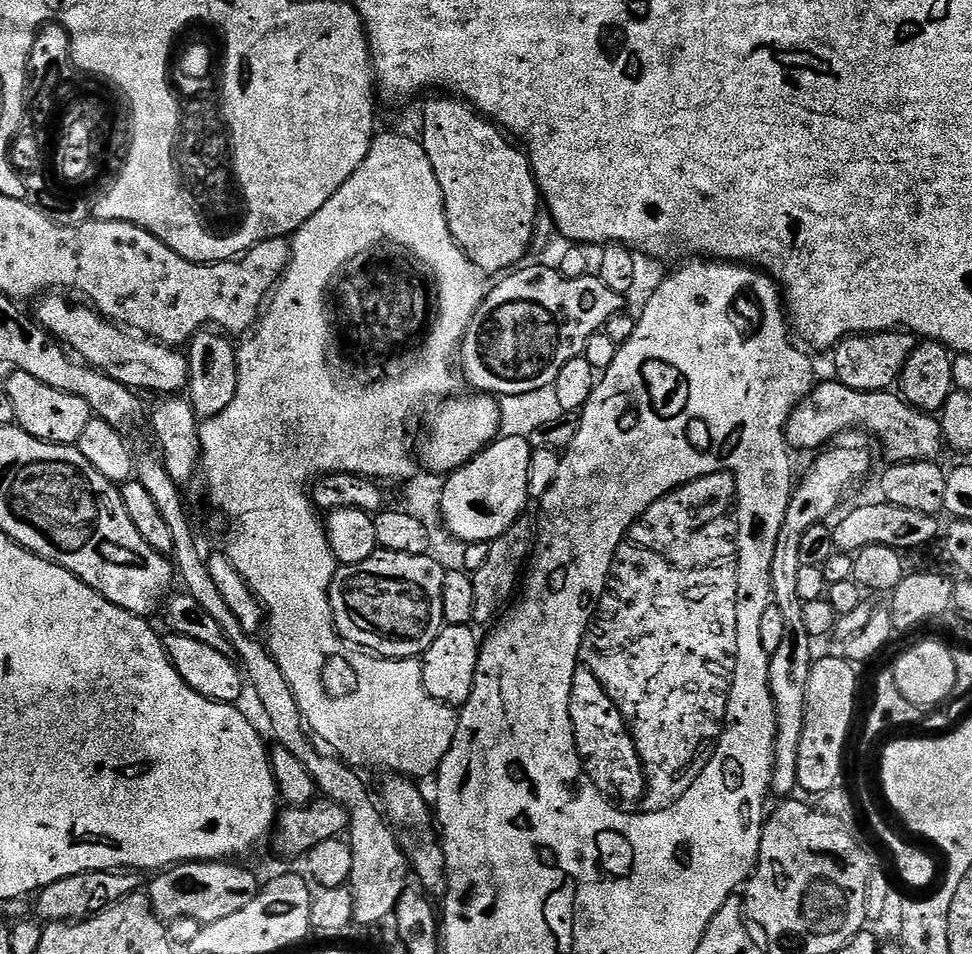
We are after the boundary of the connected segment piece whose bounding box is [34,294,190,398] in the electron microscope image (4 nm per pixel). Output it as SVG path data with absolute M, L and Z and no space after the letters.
M44 294L39 297L35 319L41 328L51 332L61 344L67 346L83 363L102 374L122 382L137 393L161 392L167 398L183 393L188 386L190 366L188 357L179 347L161 344L143 334L133 334L113 321L104 319L87 303L71 304L64 294Z

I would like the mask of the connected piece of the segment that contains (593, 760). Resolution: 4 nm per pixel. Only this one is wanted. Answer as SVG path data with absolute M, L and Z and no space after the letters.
M583 666L577 667L570 686L570 722L580 761L594 786L621 805L635 805L632 803L646 792L644 764L640 761L636 743L618 706L614 706L610 694L606 694L602 682L598 682L591 670Z

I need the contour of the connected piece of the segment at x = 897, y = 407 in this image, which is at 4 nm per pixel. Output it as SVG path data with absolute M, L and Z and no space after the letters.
M835 378L823 380L821 379L803 400L796 403L796 408L788 416L784 427L784 441L787 442L789 449L797 453L798 451L815 453L831 445L835 441L832 439L842 435L843 432L865 428L880 439L889 465L939 457L942 435L939 419L935 415L920 411L892 390L863 392L850 390L850 386L840 383Z

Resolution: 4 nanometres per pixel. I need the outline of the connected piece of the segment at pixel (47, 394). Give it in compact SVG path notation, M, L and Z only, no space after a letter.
M13 371L11 375L6 387L14 401L16 424L23 432L48 444L75 445L80 441L82 430L86 430L86 422L94 419L92 408L84 399L54 390L54 386L46 386L46 382L38 382L38 378L30 378L30 374L25 372Z

